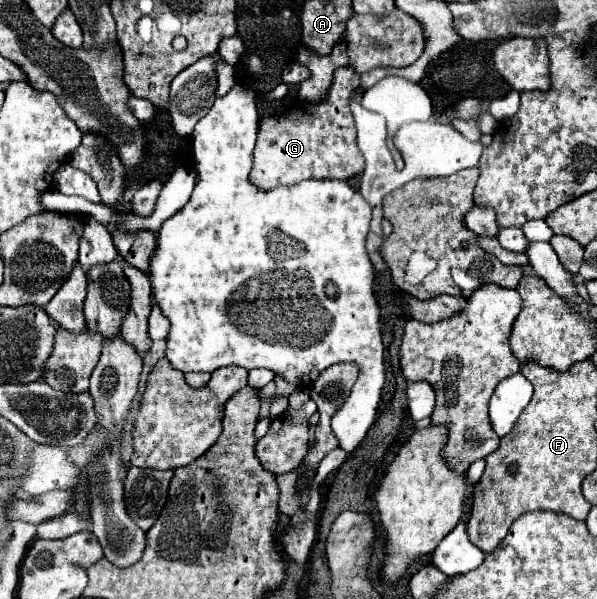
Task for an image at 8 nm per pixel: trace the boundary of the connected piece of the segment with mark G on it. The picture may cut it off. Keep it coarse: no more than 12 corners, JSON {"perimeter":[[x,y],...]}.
{"perimeter":[[339,67],[323,101],[267,115],[249,175],[259,189],[349,179],[365,159]]}

